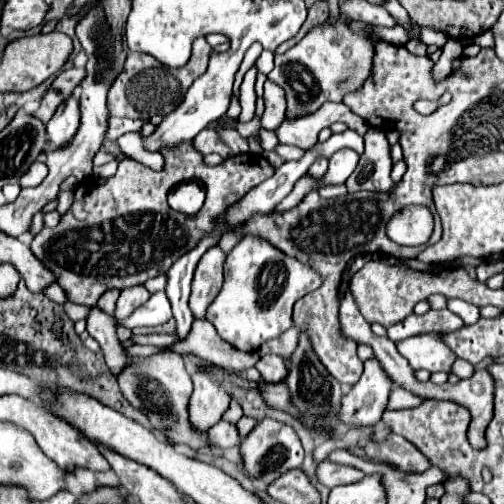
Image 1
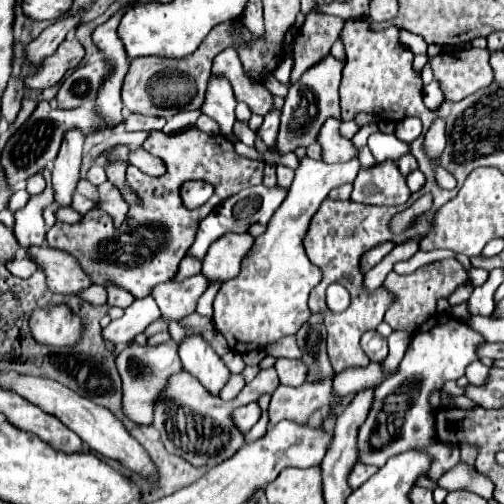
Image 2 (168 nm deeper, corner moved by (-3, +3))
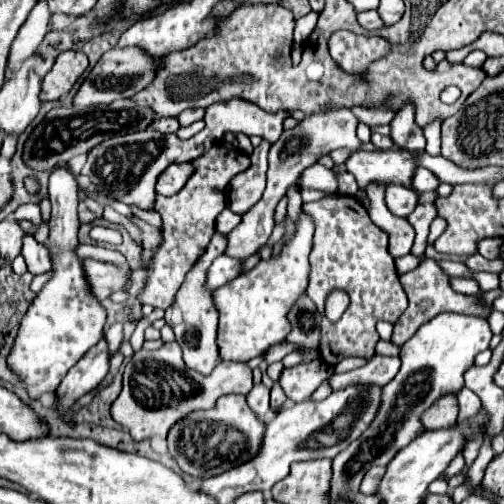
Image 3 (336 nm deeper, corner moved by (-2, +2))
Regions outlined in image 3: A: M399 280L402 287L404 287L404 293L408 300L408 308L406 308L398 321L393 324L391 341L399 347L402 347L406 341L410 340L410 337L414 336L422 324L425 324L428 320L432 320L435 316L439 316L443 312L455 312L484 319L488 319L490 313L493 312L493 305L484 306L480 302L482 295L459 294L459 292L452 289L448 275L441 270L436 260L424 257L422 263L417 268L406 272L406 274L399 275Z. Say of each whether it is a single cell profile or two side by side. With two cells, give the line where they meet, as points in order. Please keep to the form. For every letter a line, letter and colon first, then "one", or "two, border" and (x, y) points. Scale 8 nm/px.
A: one

